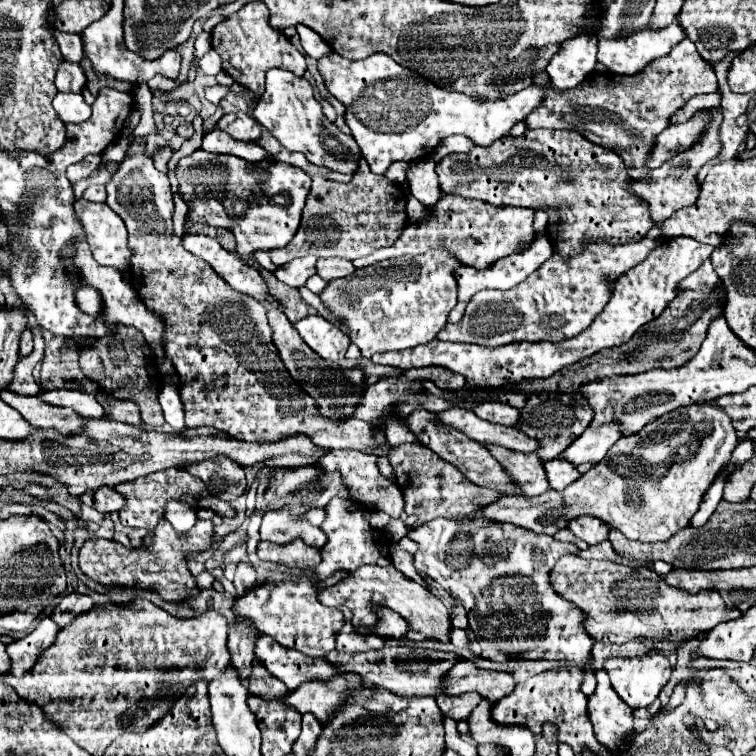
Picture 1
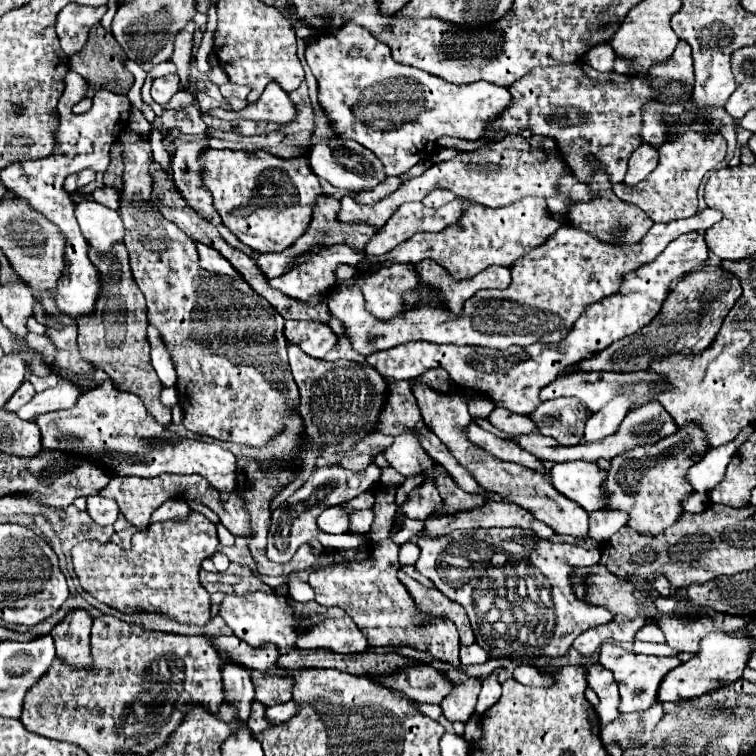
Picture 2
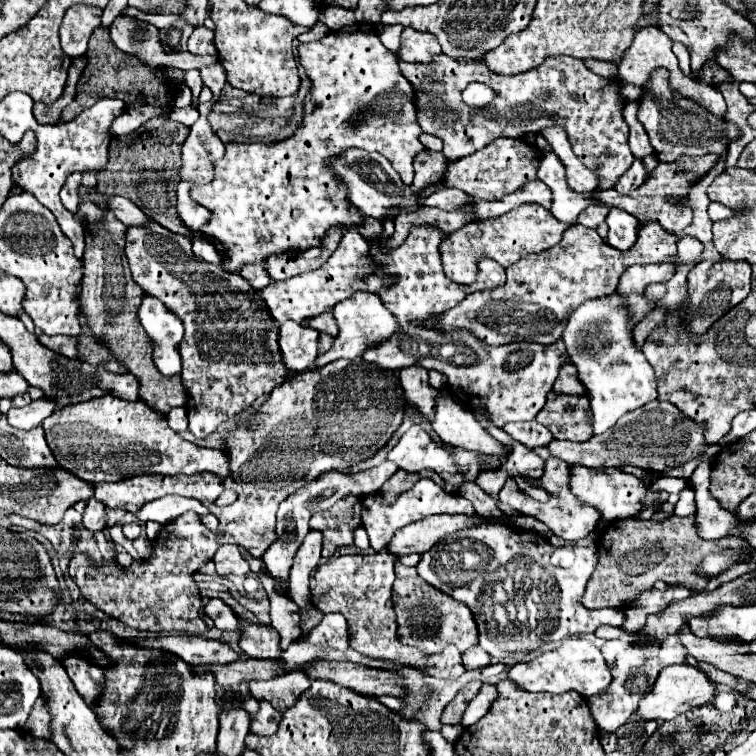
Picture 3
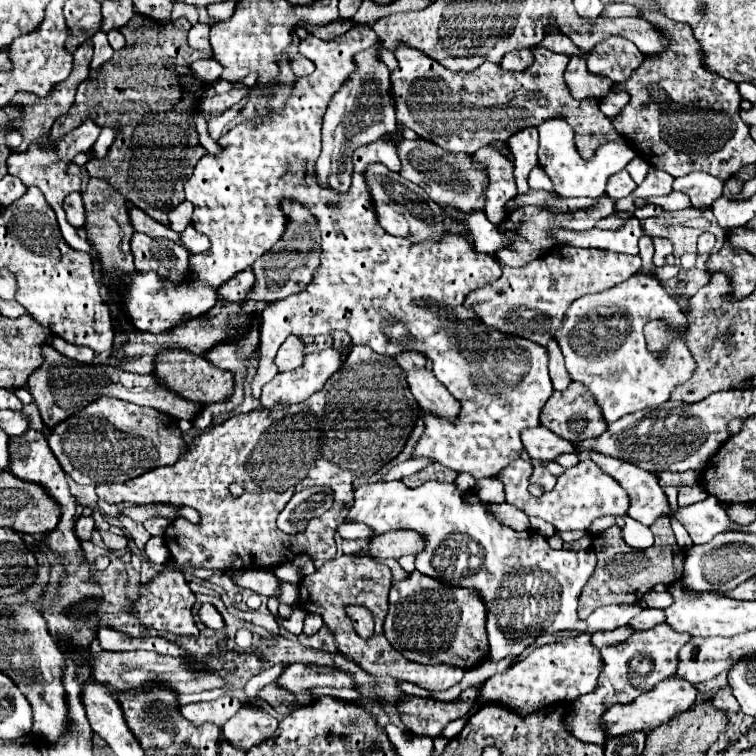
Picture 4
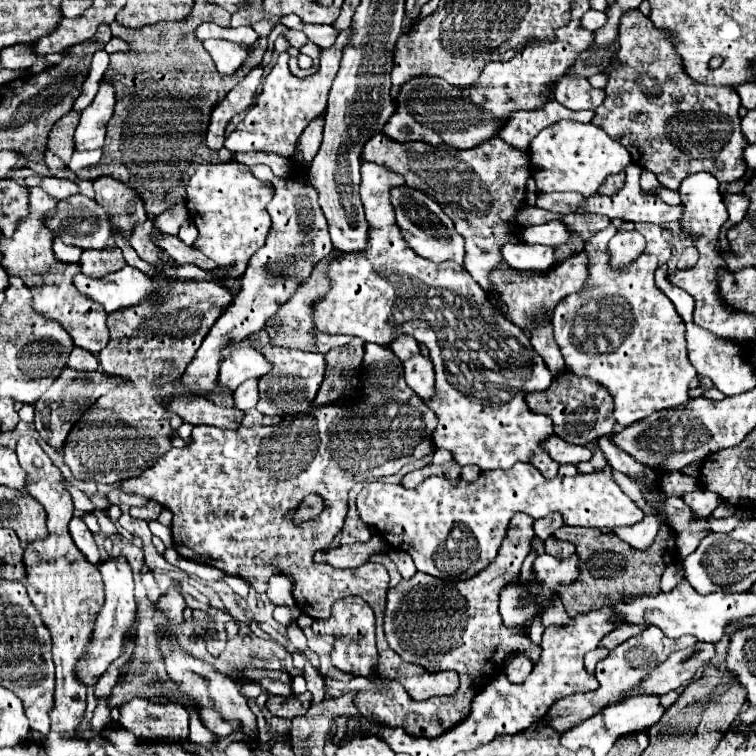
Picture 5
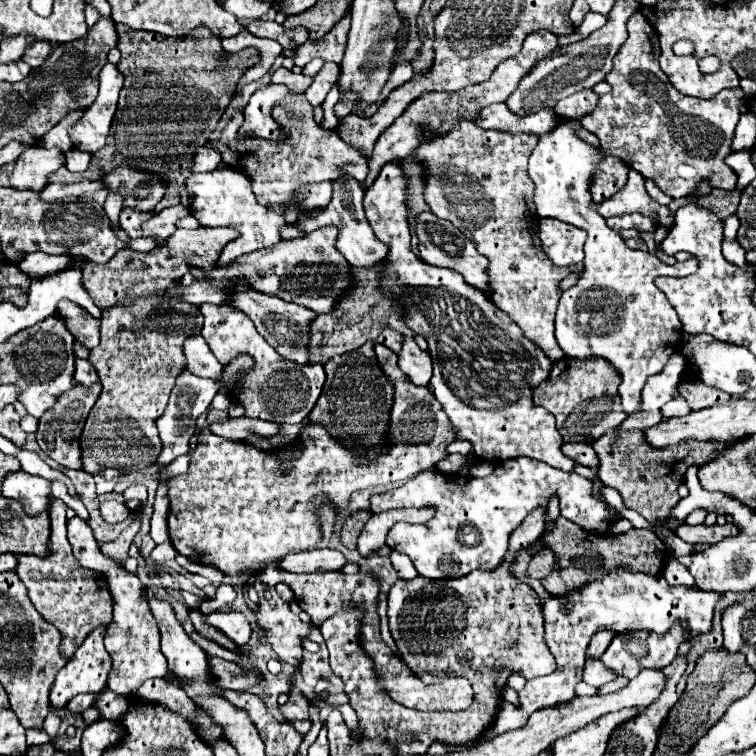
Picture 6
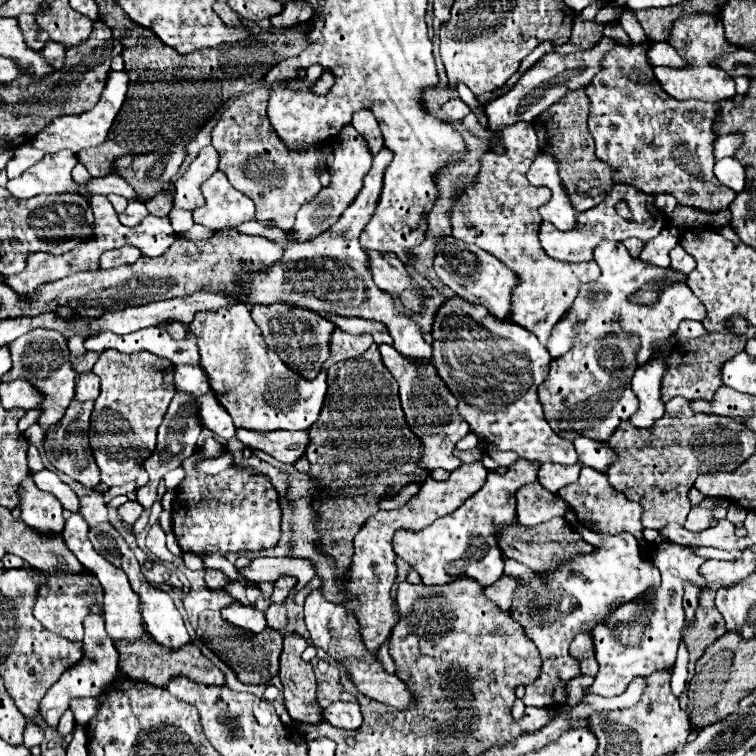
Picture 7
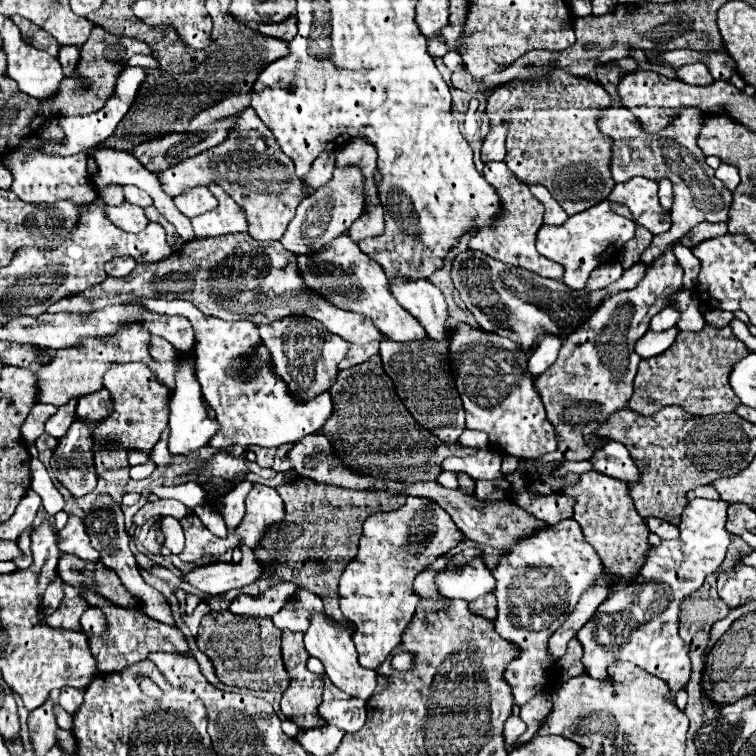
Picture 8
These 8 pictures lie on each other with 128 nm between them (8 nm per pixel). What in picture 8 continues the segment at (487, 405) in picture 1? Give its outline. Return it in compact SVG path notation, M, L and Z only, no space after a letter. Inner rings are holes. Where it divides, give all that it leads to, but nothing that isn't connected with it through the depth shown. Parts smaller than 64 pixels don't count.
M608 442L604 448L594 452L590 462L596 466L598 472L608 474L612 478L618 478L624 482L638 482L640 480L640 472L636 468L634 460L630 458L624 444Z

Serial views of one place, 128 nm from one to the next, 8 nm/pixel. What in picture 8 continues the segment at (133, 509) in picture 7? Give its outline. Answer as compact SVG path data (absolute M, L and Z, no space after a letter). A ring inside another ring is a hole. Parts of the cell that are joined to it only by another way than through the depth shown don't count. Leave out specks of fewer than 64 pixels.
M156 500L156 502L148 502L144 508L140 508L140 512L134 516L134 524L142 526L152 516L174 516L176 520L182 520L182 518L190 516L190 512L192 510L178 500Z

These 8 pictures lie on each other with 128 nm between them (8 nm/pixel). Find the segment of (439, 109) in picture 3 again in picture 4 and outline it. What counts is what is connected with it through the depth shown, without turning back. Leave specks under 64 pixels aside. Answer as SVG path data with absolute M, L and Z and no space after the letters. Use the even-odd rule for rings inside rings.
M398 46L394 56L398 60L398 68L392 72L392 90L394 90L398 126L408 126L420 138L430 140L434 144L440 144L448 152L474 154L478 148L484 148L490 142L496 142L496 140L506 142L514 132L528 128L528 126L538 126L548 118L564 118L574 128L576 146L578 146L578 152L582 158L590 158L594 154L594 150L608 140L616 140L616 142L620 140L626 144L626 140L614 130L610 118L606 118L598 110L596 100L578 102L568 94L566 82L564 82L564 70L566 70L570 58L566 58L564 54L556 54L556 52L546 50L546 48L534 48L532 50L534 62L532 62L532 66L528 66L522 72L508 72L508 70L502 70L498 64L484 62L482 66L478 66L470 74L448 72L444 66L440 66L438 62L434 62L432 58L424 56L422 52L418 52L414 48ZM632 160L628 166L626 166L626 172L636 180L636 184L642 184L642 180L646 178L648 174L648 164L644 160Z

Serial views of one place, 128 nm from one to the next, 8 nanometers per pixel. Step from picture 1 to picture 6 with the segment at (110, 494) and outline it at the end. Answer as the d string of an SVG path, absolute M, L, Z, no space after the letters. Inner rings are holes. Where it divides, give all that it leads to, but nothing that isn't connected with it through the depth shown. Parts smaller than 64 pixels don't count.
M78 516L68 520L68 542L74 550L76 560L84 568L100 572L106 578L110 594L114 598L114 618L108 624L108 630L104 636L104 646L112 656L112 670L108 674L108 688L120 696L128 696L130 692L138 690L138 686L142 686L142 682L146 682L148 678L162 678L168 670L168 664L166 664L164 654L160 652L158 626L156 626L156 620L150 612L148 596L146 596L146 590L144 590L142 582L138 580L138 576L126 572L124 566L120 566L118 562L104 556L96 544L92 528L88 526L86 520L82 520Z

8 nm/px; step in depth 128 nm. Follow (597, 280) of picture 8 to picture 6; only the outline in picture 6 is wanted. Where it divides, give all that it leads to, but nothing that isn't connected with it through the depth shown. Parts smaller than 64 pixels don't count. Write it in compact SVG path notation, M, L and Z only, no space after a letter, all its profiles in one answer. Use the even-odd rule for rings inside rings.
M462 120L458 128L452 128L446 136L422 144L416 156L428 170L424 196L430 210L438 218L452 222L474 242L478 252L490 260L488 276L494 288L490 300L504 310L522 328L524 336L538 344L552 362L558 362L564 358L554 336L554 314L560 300L558 284L568 274L582 276L582 262L560 268L542 250L538 216L534 212L534 182L526 172L534 144L538 144L538 136L530 136L530 132L510 136L510 132L484 130L470 120ZM448 162L458 166L444 168Z

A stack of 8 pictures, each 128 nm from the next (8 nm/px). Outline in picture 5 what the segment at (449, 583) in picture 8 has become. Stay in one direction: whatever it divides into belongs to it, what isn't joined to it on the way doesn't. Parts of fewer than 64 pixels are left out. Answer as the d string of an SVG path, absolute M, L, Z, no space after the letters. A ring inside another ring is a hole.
M518 462L514 464L510 470L490 470L490 472L482 472L480 478L476 482L466 482L462 478L456 478L456 482L452 480L446 480L446 478L440 478L440 476L428 476L422 484L418 484L414 490L406 490L402 484L384 484L384 482L368 482L362 492L358 494L358 512L360 512L360 518L366 522L366 524L372 524L374 528L378 528L378 532L382 534L382 538L390 544L393 548L399 548L408 552L416 564L416 570L418 572L424 572L424 574L430 574L430 576L436 576L436 578L452 578L452 580L466 580L466 578L472 578L474 574L478 574L480 570L484 570L494 558L496 558L496 552L502 544L502 538L506 536L506 530L508 530L508 524L510 524L510 518L516 514L516 512L524 512L532 518L544 518L546 514L550 512L560 512L564 516L564 524L568 526L590 526L590 528L618 528L618 526L634 526L638 524L642 518L644 518L644 512L614 484L612 480L612 472L610 468L606 466L604 470L596 472L596 474L576 474L572 478L568 476L556 476L556 478L544 478L532 464L526 464L526 462Z

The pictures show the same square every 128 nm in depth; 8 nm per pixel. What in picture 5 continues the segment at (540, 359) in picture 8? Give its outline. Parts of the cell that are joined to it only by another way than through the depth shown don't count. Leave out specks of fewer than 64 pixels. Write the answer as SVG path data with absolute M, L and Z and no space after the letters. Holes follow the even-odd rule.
M560 120L558 124L544 128L530 142L530 174L536 180L536 192L548 194L574 190L588 198L596 194L606 176L622 172L632 162L630 154L626 148L622 148L622 144L606 136L606 132L604 136L600 134L602 130L598 130L594 124L574 120ZM614 226L596 232L586 242L588 256L588 280L582 292L574 292L560 300L552 312L554 336L560 352L566 360L566 368L578 376L588 376L610 390L614 396L614 418L620 426L630 426L658 410L670 410L688 404L688 384L696 378L694 368L686 356L686 324L678 316L674 304L656 288L654 270L658 268L658 258L652 254L640 254L624 268L610 266L608 242L616 234ZM694 246L684 248L680 260L678 260L678 270L686 270L686 268L694 268L698 262L698 250Z

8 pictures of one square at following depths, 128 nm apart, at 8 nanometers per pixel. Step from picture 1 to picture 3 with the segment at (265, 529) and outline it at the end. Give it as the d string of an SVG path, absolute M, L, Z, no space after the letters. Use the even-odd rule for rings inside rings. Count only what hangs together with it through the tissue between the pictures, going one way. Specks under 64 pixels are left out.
M382 462L378 468L372 468L370 472L364 474L342 474L342 472L326 472L324 476L320 476L318 480L312 480L308 484L304 484L300 490L296 490L294 494L290 494L278 508L278 524L276 524L276 532L278 532L278 540L266 550L266 554L262 556L262 560L266 562L266 568L270 572L270 576L276 580L276 584L282 584L282 594L288 594L290 590L290 568L292 568L292 558L296 554L296 550L300 548L304 536L308 534L308 520L312 518L312 514L316 510L328 510L332 504L336 504L338 500L342 500L346 494L354 494L354 496L368 496L370 492L376 492L390 476L394 476L400 468L394 462Z

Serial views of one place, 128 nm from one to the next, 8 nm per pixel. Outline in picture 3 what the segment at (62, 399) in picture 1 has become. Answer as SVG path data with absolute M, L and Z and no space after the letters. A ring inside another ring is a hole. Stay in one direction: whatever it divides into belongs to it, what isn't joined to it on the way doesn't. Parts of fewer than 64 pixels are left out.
M42 398L24 408L10 408L6 412L6 418L8 418L8 424L18 430L32 430L40 426L42 420L50 416L54 410L56 410L56 402Z

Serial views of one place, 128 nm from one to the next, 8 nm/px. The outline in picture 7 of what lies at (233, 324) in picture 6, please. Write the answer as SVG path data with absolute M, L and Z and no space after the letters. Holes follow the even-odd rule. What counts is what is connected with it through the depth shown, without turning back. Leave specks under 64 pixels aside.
M244 304L196 312L192 332L200 350L200 368L206 372L218 402L232 416L236 428L254 432L308 430L318 420L326 396L326 372L320 372L316 380L304 380L292 372L266 346Z

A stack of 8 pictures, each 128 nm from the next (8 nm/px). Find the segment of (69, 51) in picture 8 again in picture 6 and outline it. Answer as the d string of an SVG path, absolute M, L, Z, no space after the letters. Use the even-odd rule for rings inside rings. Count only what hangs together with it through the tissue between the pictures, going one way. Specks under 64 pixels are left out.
M36 40L28 50L26 54L22 56L24 62L28 62L32 68L38 68L38 64L42 64L46 60L46 56L50 54L52 50L52 44L50 42L44 42L44 40Z

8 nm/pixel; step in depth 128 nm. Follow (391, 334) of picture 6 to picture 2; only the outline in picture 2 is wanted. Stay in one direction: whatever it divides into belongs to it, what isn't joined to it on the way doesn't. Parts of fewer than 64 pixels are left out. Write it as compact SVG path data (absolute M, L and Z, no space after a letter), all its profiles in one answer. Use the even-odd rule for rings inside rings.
M414 384L412 392L416 396L416 402L420 406L420 412L422 412L426 426L448 446L452 456L476 478L476 482L484 490L496 492L504 500L514 502L514 504L530 510L534 514L534 518L546 522L558 534L570 534L574 538L586 538L588 536L588 512L584 508L580 508L576 502L562 496L550 484L550 480L546 480L546 476L542 472L530 472L530 468L522 468L520 464L502 462L496 456L490 456L486 450L472 444L470 440L466 440L464 428L470 424L472 416L468 414L466 400L456 390L438 392L438 390L434 390L426 384Z

